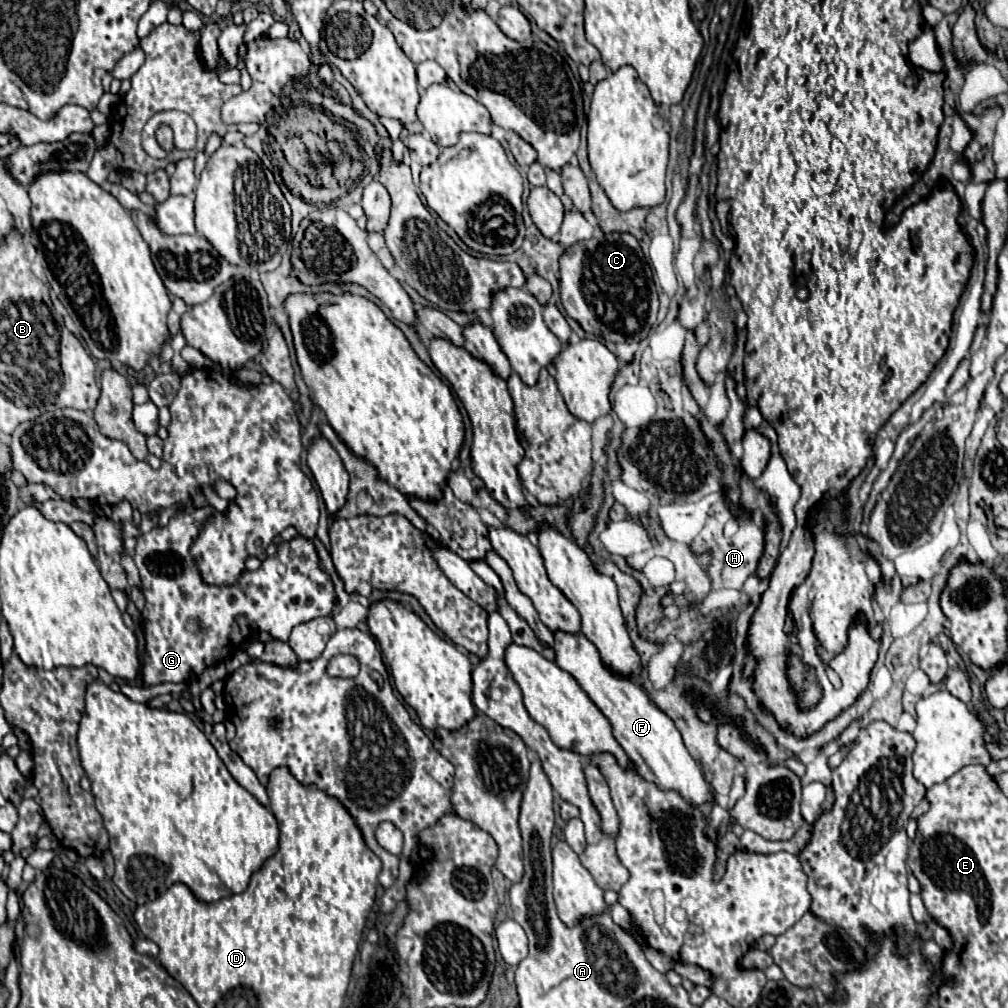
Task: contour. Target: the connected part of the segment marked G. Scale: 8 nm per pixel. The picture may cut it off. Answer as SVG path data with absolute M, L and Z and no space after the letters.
M209 507L197 509L193 515L179 513L163 529L151 529L141 535L135 545L135 563L141 573L141 591L145 595L145 609L141 613L145 629L145 665L143 681L145 685L157 683L181 683L193 681L207 667L213 667L219 661L225 661L235 653L249 637L259 631L271 633L275 639L289 639L293 627L307 623L311 619L331 615L335 605L335 591L329 575L319 567L315 547L309 539L297 537L277 547L275 557L263 561L257 571L245 571L233 587L213 587L201 581L197 567L191 561L189 545L199 535L201 523L211 515Z

